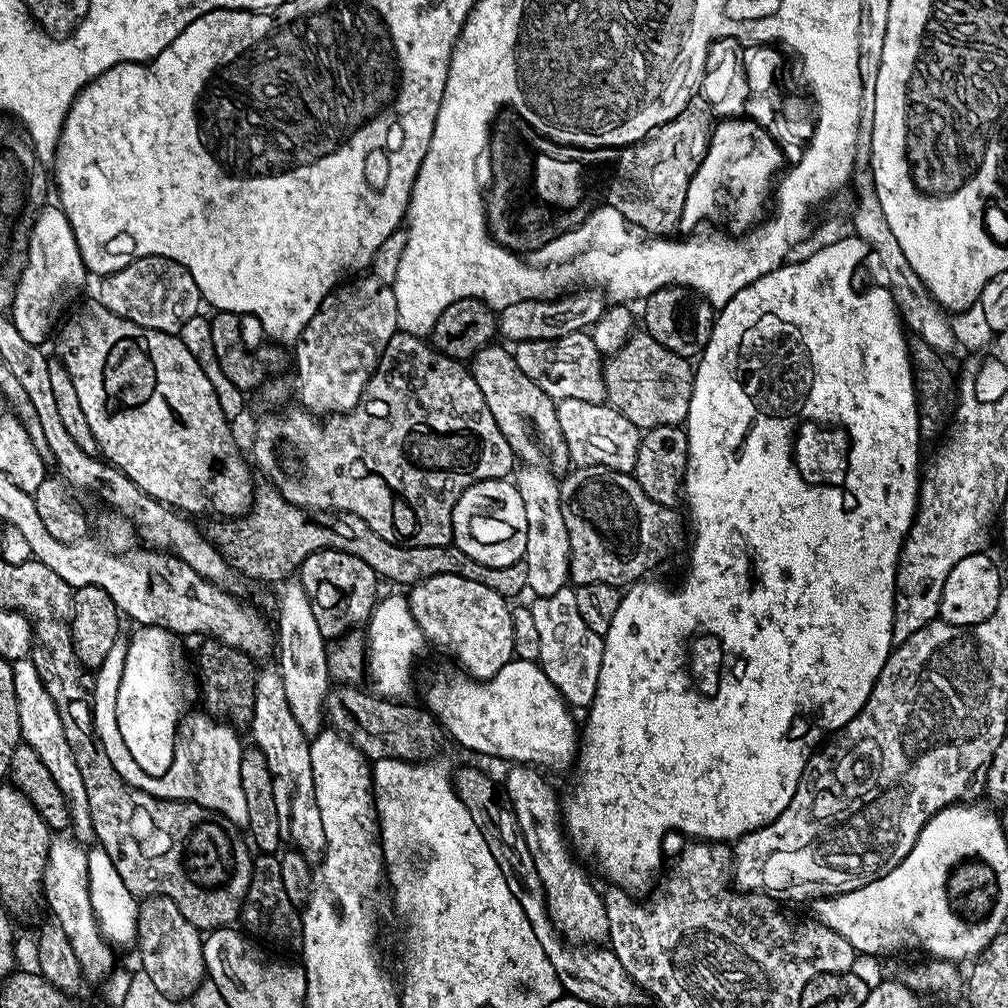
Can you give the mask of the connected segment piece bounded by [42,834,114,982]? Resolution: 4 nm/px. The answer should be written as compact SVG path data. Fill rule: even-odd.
M56 834L48 847L48 855L44 861L44 883L42 896L52 907L55 923L66 930L66 938L70 938L70 946L74 946L74 955L80 963L80 971L97 982L103 981L113 971L113 945L104 939L94 918L94 910L90 906L88 893L88 854L81 841L68 834Z

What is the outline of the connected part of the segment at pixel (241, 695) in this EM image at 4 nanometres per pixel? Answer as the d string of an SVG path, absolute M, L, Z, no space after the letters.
M207 637L199 650L196 666L199 669L202 684L203 708L207 715L229 720L233 725L241 726L251 721L254 704L254 686L258 671L255 661L242 650L226 646L216 637Z

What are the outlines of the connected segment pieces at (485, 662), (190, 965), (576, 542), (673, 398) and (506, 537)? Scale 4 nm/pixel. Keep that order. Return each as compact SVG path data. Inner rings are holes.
M438 574L434 578L426 578L420 584L411 585L407 593L410 610L414 620L421 627L425 641L429 645L437 644L444 652L449 652L463 671L473 680L489 680L506 666L506 662L514 659L514 622L509 601L490 586L482 586L482 582L474 582L470 578L462 578L458 574Z
M149 896L140 904L135 947L140 948L139 967L146 974L150 974L150 982L154 982L154 986L158 986L158 990L162 990L162 994L166 994L166 998L185 1000L194 994L194 990L198 990L200 984L205 983L204 942L201 929L186 922L186 918L182 918L182 910L178 910L178 906L174 906L174 902L170 902L170 898Z
M606 466L573 467L559 481L562 522L566 522L566 534L570 538L568 575L573 585L609 584L620 590L647 577L655 564L660 564L672 552L680 540L682 516L676 508L667 508L654 498L646 498L646 490L638 486L636 477Z
M633 331L617 352L603 361L607 403L641 430L680 426L688 419L694 364L687 356L666 350L649 332Z
M511 479L483 480L458 497L452 511L452 544L482 566L510 566L524 559L526 509Z

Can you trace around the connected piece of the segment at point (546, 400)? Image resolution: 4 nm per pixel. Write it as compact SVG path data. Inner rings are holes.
M499 343L488 344L478 350L470 361L470 371L498 422L498 430L510 442L512 451L525 465L540 465L553 476L560 478L569 471L572 459L566 450L566 438L562 438L562 426L558 426L557 401L552 400L530 378L522 374L515 364L513 353L499 348Z

